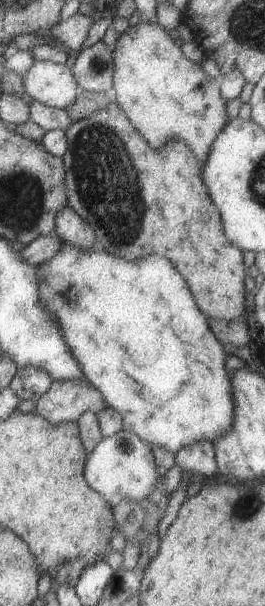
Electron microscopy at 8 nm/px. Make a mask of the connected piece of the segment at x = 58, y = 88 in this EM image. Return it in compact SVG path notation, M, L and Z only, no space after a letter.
M34 60L22 74L22 83L34 101L58 109L68 107L79 92L72 70L65 63Z

